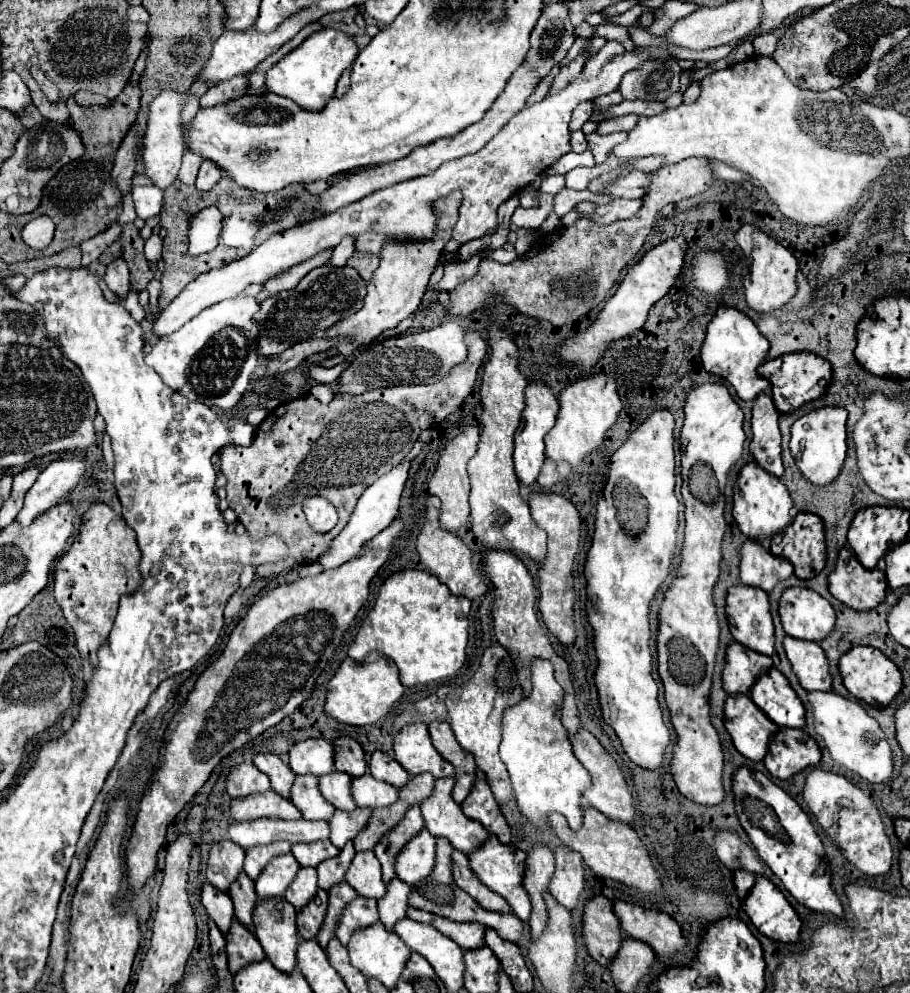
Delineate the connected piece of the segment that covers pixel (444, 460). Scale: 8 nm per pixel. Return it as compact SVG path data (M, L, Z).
M467 426L461 434L457 434L451 442L447 442L445 450L439 456L437 468L429 480L429 494L441 500L439 522L445 530L455 532L469 520L469 478L467 478L467 462L471 454L475 454L475 446L479 442L479 426Z

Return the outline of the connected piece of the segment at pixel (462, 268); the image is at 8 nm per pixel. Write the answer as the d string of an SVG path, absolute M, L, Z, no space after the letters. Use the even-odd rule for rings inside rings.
M477 256L459 264L447 264L444 267L444 275L438 283L441 290L451 291L457 285L471 279L477 273L477 266L481 259Z

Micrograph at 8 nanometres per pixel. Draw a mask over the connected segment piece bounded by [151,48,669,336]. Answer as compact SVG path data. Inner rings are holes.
M637 48L637 54L627 52L623 56L613 58L601 74L593 80L583 80L581 76L575 78L565 90L559 94L551 94L543 98L541 102L533 106L525 106L519 110L499 132L493 136L485 148L481 148L475 154L463 156L459 160L451 160L441 164L433 174L419 176L407 182L399 182L395 186L377 190L375 194L369 194L367 198L361 198L359 202L347 204L323 218L317 218L313 222L301 224L297 228L285 230L283 234L273 234L269 240L265 240L259 248L255 248L249 256L235 260L231 264L225 264L219 270L209 270L201 276L197 276L187 288L157 316L153 322L151 332L155 336L167 336L175 330L179 330L187 320L197 316L201 310L237 296L245 290L249 284L261 284L269 278L273 278L281 270L289 270L291 266L313 258L317 252L335 248L343 236L357 238L357 250L361 252L373 252L379 256L379 250L383 242L387 240L419 240L419 238L431 238L435 230L435 212L433 202L451 194L453 190L461 190L465 194L465 200L459 208L459 220L453 228L453 238L461 244L481 238L487 230L497 228L497 208L501 202L505 202L513 192L523 190L527 184L531 184L545 168L549 168L553 162L557 162L561 156L571 152L569 144L569 120L571 112L579 102L593 100L595 96L609 94L619 88L619 82L625 72L633 70L635 66L641 66L647 58L665 58L669 52L661 48Z

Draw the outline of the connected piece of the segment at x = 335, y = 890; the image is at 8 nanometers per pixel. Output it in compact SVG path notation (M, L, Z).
M339 882L337 886L331 886L327 914L325 914L325 920L323 920L321 930L317 934L317 942L321 944L321 948L327 946L331 936L335 936L335 926L337 926L337 920L343 912L343 906L347 906L347 902L351 902L355 896L357 896L357 892L351 890L351 886L347 882Z

